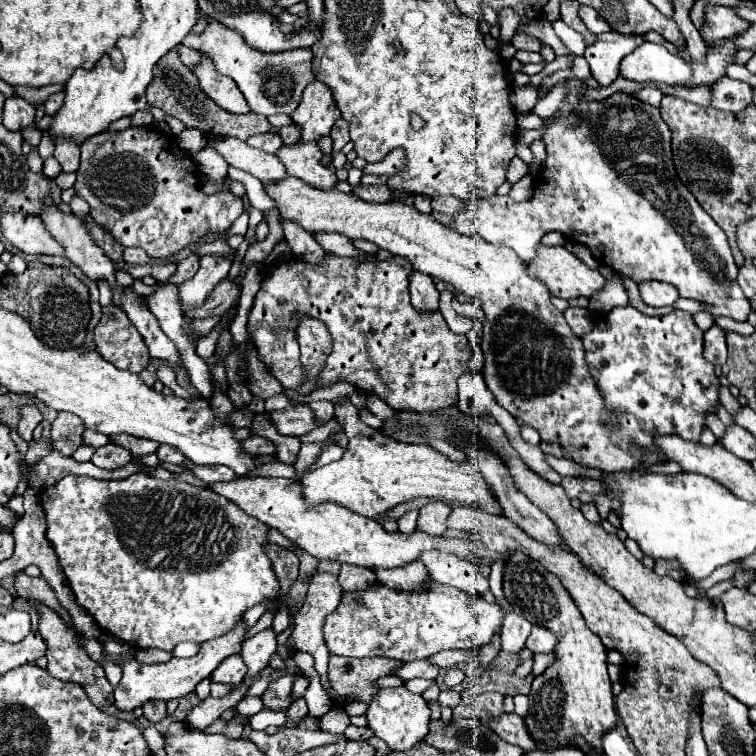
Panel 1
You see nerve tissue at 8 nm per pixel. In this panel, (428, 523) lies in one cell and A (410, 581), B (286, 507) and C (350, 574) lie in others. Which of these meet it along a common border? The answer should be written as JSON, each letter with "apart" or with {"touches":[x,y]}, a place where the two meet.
{"A":"apart","B":{"touches":[428,533]},"C":"apart"}

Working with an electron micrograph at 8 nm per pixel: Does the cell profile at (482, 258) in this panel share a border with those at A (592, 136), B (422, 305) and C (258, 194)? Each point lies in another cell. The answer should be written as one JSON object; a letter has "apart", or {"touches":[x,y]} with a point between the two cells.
{"A":{"touches":[490,242]},"B":{"touches":[423,273]},"C":{"touches":[270,196]}}

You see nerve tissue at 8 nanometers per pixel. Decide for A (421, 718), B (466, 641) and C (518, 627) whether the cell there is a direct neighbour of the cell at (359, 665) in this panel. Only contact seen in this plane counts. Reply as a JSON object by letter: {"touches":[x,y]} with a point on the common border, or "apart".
{"A":{"touches":[373,696]},"B":{"touches":[367,656]},"C":"apart"}

